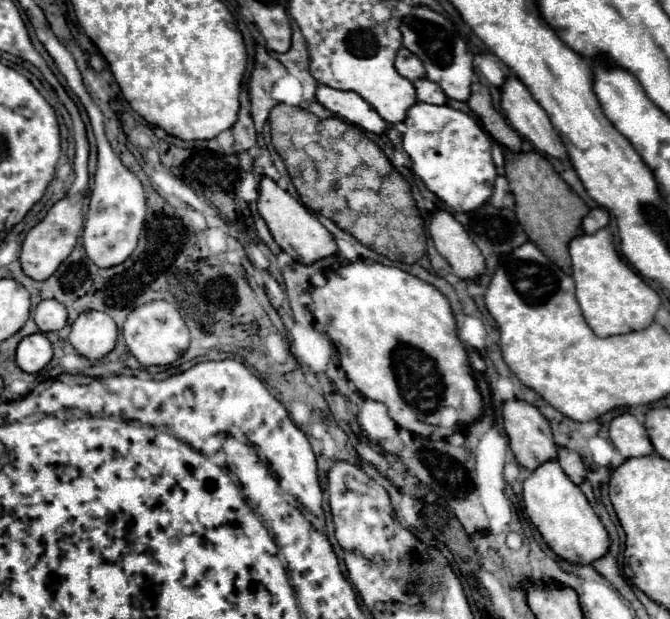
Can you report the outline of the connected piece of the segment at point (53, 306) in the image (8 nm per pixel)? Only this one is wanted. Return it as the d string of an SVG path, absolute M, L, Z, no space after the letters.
M42 300L36 306L36 312L34 312L34 320L36 320L36 324L42 332L64 328L66 318L68 318L66 308L60 302L54 302L54 300Z

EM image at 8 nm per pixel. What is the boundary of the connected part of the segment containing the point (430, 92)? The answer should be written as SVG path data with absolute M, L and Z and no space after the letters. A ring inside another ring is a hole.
M420 78L414 82L416 88L416 96L420 102L428 102L428 104L446 104L446 94L442 92L442 88L434 82L430 82L428 78Z

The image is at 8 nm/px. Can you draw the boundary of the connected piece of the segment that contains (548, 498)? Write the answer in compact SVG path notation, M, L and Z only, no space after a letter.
M546 460L524 480L522 488L524 510L530 522L538 528L544 542L564 560L572 564L590 564L608 552L610 538L600 518L590 508L582 490L562 474L556 460Z

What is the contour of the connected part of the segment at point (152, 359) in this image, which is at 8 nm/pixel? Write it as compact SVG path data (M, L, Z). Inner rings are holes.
M154 300L150 304L142 304L134 308L122 326L122 334L124 334L128 350L136 356L136 360L142 366L172 364L174 360L180 358L182 352L186 352L188 342L190 342L188 326L184 324L178 308L164 300Z

